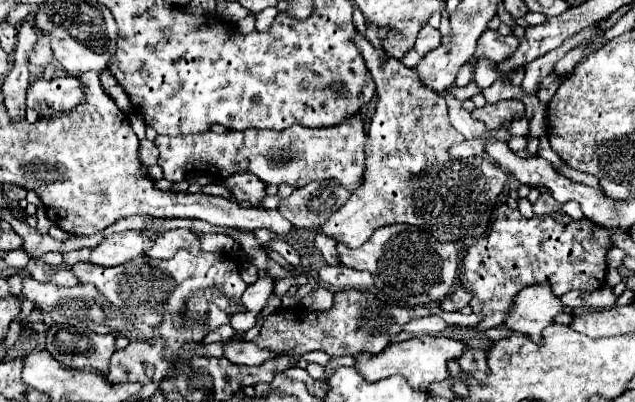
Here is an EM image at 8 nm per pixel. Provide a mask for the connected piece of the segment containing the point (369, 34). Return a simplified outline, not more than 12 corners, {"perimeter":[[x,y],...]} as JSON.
{"perimeter":[[367,25],[365,37],[371,45],[383,47],[389,27]]}

